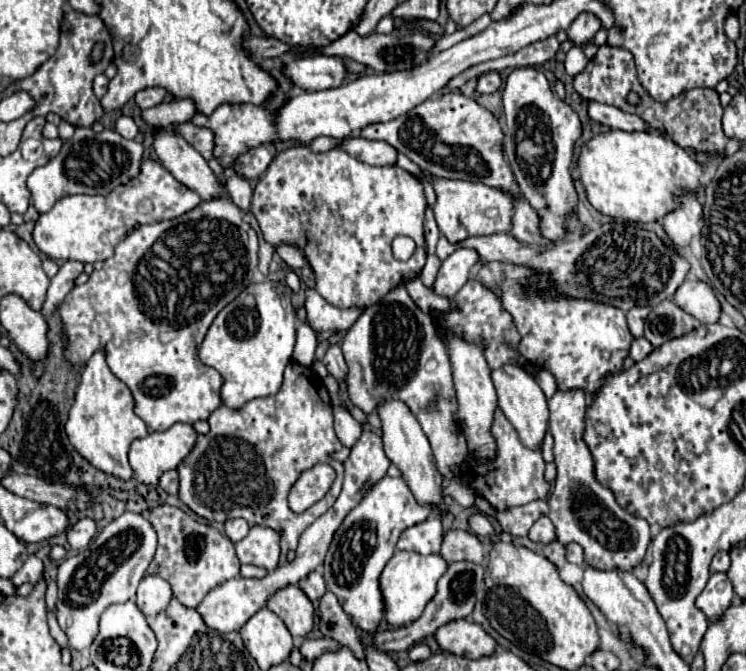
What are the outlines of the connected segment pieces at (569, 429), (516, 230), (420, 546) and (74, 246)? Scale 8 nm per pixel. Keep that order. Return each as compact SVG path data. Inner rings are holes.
M556 391L548 399L550 433L554 437L554 463L558 469L554 489L548 497L550 519L556 527L556 539L562 545L576 541L584 547L586 563L596 569L624 569L632 571L640 565L650 545L650 527L644 519L628 515L614 499L612 491L600 485L594 477L594 459L582 439L586 393Z
M446 93L440 97L426 99L416 105L412 111L388 121L388 123L372 123L372 127L364 127L360 131L364 139L386 141L396 151L404 153L416 165L432 171L436 177L444 179L466 179L478 181L490 187L498 187L510 191L516 197L516 213L512 219L512 235L520 243L528 245L546 245L548 239L540 235L540 219L536 211L526 203L518 185L512 177L508 161L504 159L504 133L498 119L484 107L480 107L472 97L462 93Z
M430 515L426 521L408 527L400 539L398 539L398 549L402 551L416 551L420 555L430 555L438 553L442 545L442 523L436 515Z
M142 159L140 175L124 187L116 187L104 195L70 195L60 199L48 213L40 215L34 227L34 243L52 259L74 259L82 263L106 261L114 255L114 247L122 241L134 225L174 219L194 209L202 199L196 191L176 181L170 171L156 159ZM136 211L136 219L134 219Z

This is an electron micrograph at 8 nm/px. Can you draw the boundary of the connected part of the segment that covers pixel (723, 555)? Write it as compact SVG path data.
M718 551L712 559L712 565L710 565L710 571L712 573L718 573L718 571L728 571L730 567L730 557L728 557L728 551Z

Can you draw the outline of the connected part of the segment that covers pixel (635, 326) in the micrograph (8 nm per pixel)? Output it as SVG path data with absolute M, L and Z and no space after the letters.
M632 307L632 309L626 313L628 327L630 327L630 333L632 333L634 337L642 337L644 319L648 317L648 313L650 313L650 307Z

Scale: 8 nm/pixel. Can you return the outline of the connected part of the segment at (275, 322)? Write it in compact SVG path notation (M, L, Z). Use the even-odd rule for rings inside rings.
M264 281L244 289L218 313L200 345L198 357L204 365L214 367L222 375L222 405L240 409L248 401L274 395L280 389L282 373L292 359L294 343L296 317L292 307L292 293L286 289L286 285ZM246 297L254 297L254 303L248 303Z

